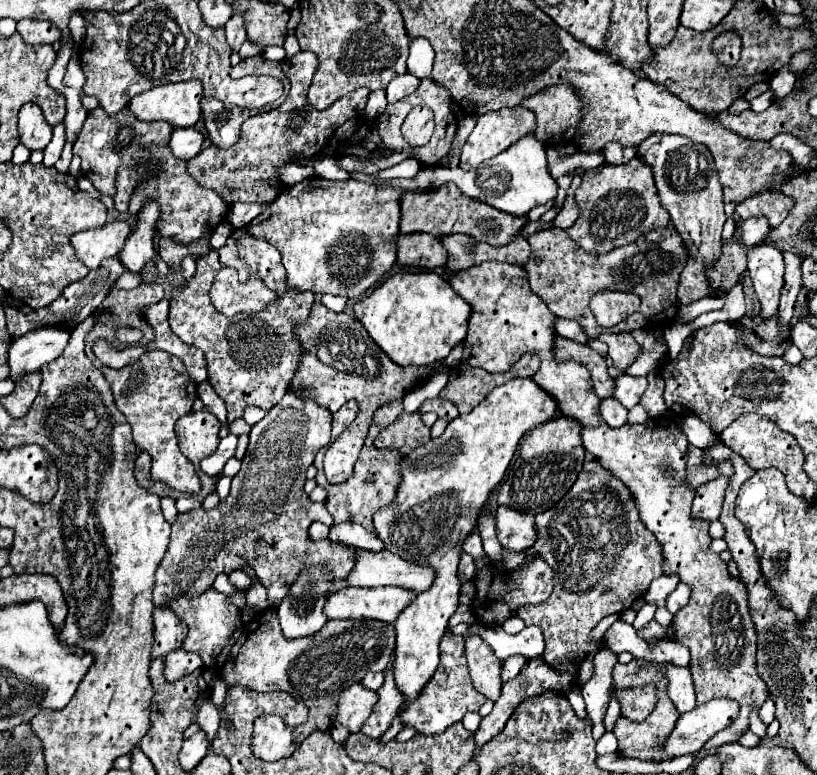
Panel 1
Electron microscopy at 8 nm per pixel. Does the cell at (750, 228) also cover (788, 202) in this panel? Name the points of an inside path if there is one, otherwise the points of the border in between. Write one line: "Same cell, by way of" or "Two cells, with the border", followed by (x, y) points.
Two cells, with the border (736, 222), (745, 221), (745, 219), (749, 219), (750, 216), (754, 217), (764, 215), (767, 216), (769, 225), (771, 225), (772, 228)

